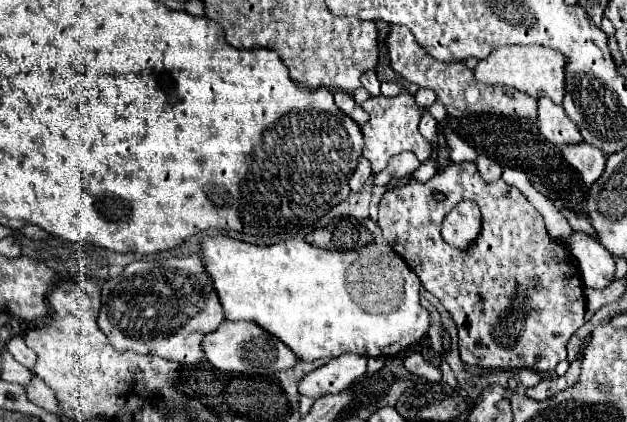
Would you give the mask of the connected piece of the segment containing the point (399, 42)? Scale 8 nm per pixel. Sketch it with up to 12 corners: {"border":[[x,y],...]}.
{"border":[[390,24],[390,68],[432,88],[448,116],[536,120],[536,98],[474,78],[464,62],[432,58]]}

